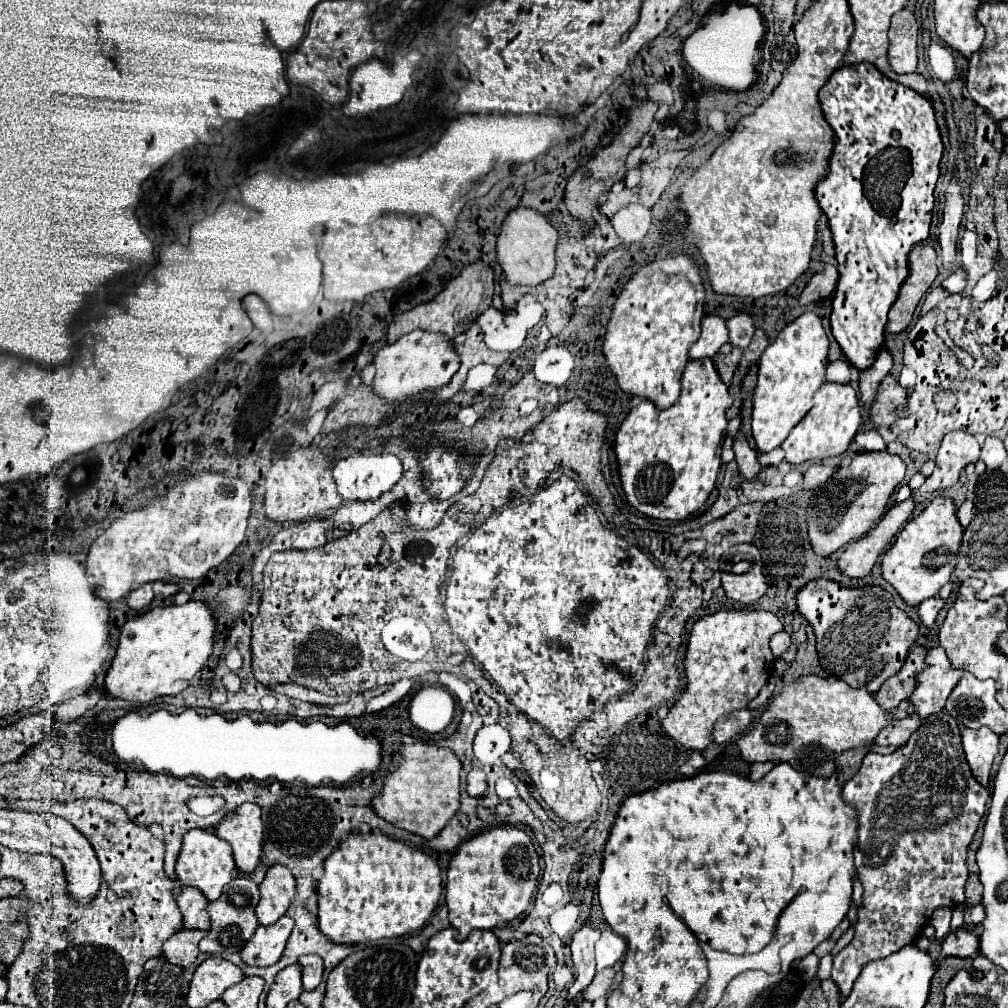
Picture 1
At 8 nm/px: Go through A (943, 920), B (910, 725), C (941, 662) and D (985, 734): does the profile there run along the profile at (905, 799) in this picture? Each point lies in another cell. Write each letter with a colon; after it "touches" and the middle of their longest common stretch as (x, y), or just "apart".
A: touches (938, 908)
B: touches (911, 735)
C: touches (933, 715)
D: touches (967, 761)

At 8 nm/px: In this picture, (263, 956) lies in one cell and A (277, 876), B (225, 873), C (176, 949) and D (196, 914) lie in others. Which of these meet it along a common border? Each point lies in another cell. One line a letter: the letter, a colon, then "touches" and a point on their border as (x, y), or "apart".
A: touches (274, 922)
B: apart
C: apart
D: apart

